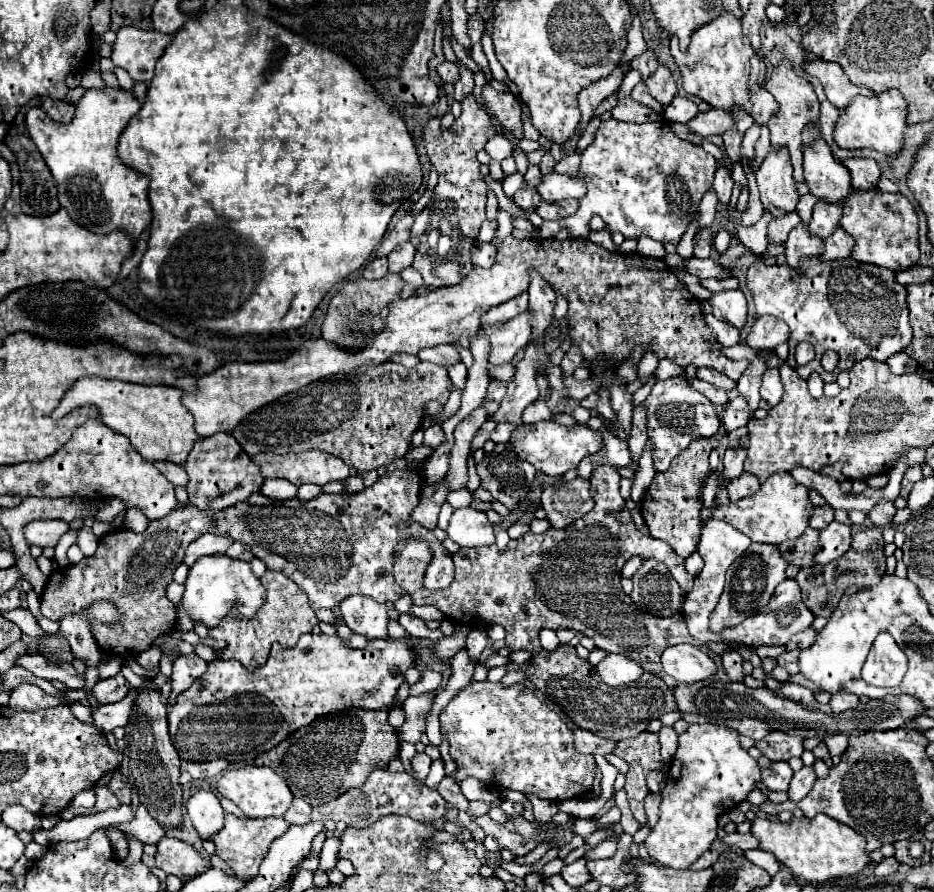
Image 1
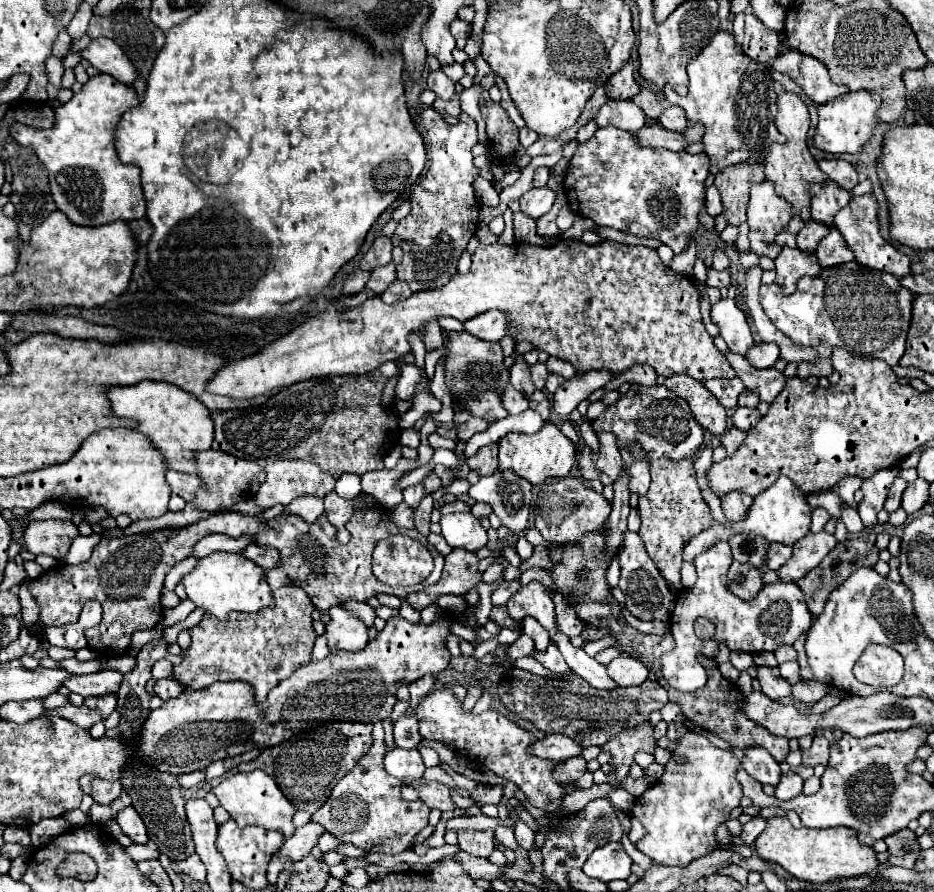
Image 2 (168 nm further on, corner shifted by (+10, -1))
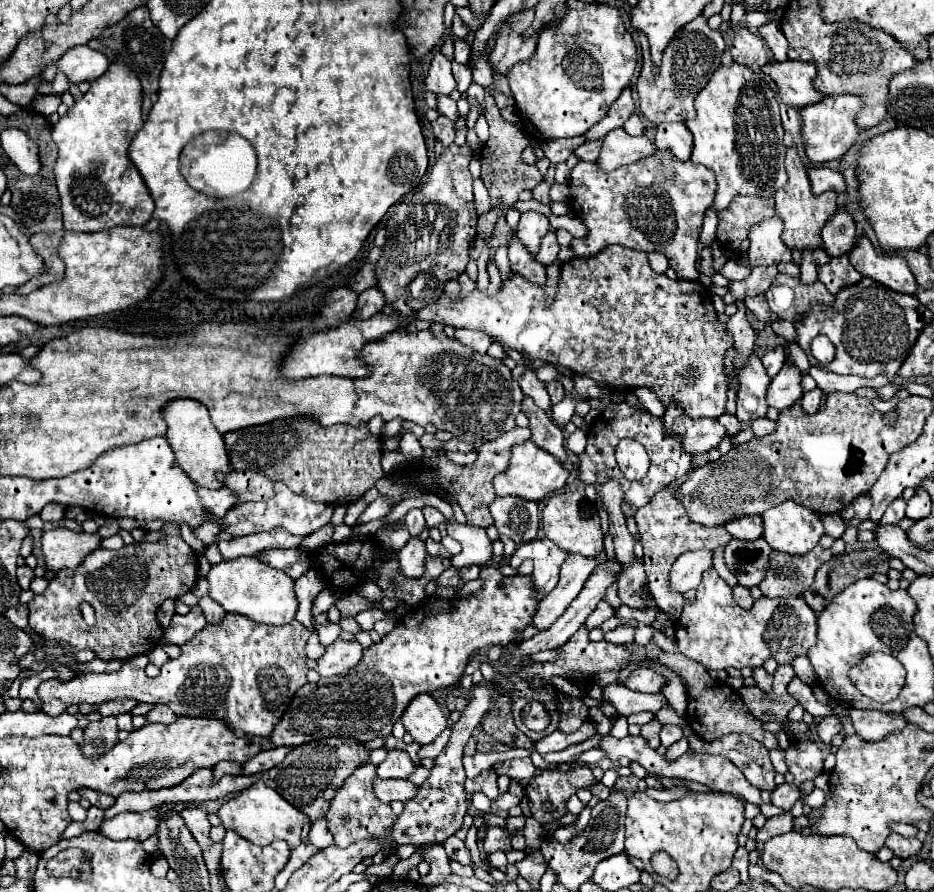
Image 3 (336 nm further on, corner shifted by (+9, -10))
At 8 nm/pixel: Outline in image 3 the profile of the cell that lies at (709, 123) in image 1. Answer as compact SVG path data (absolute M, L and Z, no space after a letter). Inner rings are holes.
M613 129L605 135L603 151L597 159L597 165L605 171L615 171L623 165L631 165L643 157L649 157L657 151L653 139L641 135L631 137L625 129Z

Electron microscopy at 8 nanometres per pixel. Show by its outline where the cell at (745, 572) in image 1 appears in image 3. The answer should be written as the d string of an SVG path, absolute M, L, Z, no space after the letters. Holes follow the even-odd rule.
M735 585L733 587L733 599L741 605L741 607L751 607L753 605L753 597L751 597L751 591L747 589L747 587L743 587L743 585Z

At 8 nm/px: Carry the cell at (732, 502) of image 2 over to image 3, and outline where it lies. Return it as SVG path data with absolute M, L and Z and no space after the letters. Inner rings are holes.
M745 515L725 523L725 529L737 539L757 539L763 535L763 521L759 515Z

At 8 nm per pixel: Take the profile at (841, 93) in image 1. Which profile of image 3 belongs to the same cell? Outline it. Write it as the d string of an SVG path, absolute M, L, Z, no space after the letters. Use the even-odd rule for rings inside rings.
M771 61L763 67L763 73L767 73L777 83L781 101L791 107L803 109L825 99L825 95L813 87L817 67L809 61Z

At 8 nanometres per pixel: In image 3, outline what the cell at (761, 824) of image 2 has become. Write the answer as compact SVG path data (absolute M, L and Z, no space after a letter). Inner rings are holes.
M783 813L783 815L777 815L777 817L771 817L767 819L767 823L763 825L763 829L757 831L757 843L765 843L781 833L789 833L793 829L793 817L789 813Z

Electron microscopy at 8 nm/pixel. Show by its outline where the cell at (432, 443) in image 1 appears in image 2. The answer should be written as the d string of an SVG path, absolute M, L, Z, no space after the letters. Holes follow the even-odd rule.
M430 434L428 436L428 444L432 448L448 448L448 450L454 450L456 448L456 442L454 440L448 440L448 438L442 438L438 434Z

